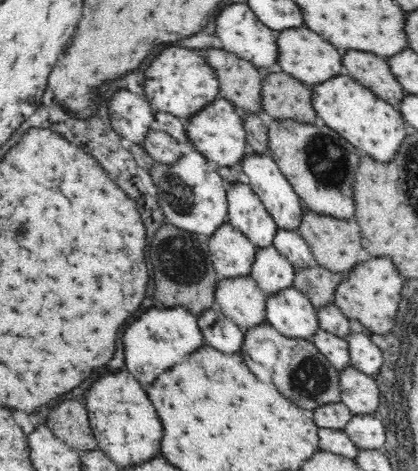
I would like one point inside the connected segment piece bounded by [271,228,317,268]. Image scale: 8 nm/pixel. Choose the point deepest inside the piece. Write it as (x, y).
(288, 242)

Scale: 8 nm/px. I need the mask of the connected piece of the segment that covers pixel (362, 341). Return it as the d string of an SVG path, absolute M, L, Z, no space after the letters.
M350 332L344 339L348 343L348 364L364 374L376 375L382 366L382 352L371 338L363 333Z

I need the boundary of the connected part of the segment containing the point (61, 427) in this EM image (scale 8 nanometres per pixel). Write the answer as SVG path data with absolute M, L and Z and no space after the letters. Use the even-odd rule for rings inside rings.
M74 400L60 402L46 416L46 426L54 436L77 451L96 449L97 444L89 425L86 408Z

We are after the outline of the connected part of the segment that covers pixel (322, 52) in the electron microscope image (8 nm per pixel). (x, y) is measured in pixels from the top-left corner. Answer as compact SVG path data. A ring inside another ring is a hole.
M286 28L286 30L278 31L276 49L278 50L277 64L281 70L307 86L320 84L344 72L342 60L336 48L308 28Z

